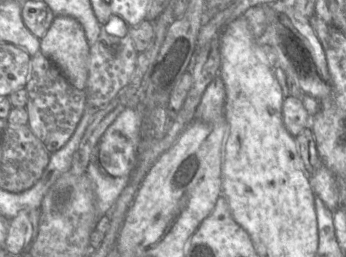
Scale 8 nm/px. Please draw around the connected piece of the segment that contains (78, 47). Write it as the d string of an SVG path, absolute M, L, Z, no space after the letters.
M55 16L50 28L40 39L40 50L62 72L68 82L79 90L85 90L88 80L90 46L82 25L70 16Z

